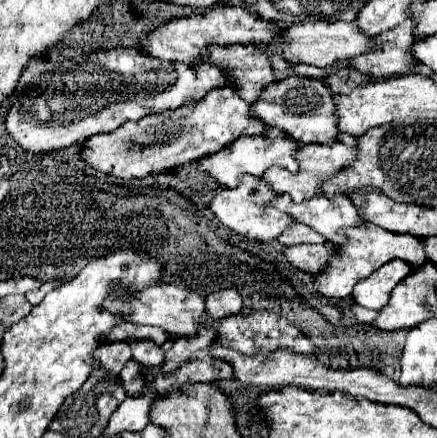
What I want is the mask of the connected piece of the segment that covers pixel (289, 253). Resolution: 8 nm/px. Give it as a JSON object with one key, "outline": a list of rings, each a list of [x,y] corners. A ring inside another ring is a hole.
{"outline":[[[323,243],[323,245],[295,245],[295,247],[285,249],[287,261],[291,261],[291,265],[295,265],[307,273],[321,273],[327,267],[331,255],[333,255],[333,251],[327,243]]]}

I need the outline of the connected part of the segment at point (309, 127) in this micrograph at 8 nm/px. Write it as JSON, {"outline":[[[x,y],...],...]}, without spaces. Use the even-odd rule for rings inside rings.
{"outline":[[[291,75],[283,81],[273,83],[263,95],[253,103],[251,115],[257,119],[263,119],[269,127],[277,127],[291,135],[293,139],[299,139],[301,143],[321,143],[321,145],[333,145],[337,143],[339,129],[337,129],[337,111],[333,101],[333,91],[327,87],[327,83],[319,79],[299,77]]]}

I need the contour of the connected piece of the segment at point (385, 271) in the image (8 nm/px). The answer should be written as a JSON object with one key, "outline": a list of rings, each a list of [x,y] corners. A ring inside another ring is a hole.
{"outline":[[[395,259],[393,263],[385,263],[379,271],[375,271],[375,275],[355,285],[353,299],[367,309],[381,311],[389,303],[393,287],[401,283],[409,273],[411,273],[411,265],[407,265],[405,261]]]}

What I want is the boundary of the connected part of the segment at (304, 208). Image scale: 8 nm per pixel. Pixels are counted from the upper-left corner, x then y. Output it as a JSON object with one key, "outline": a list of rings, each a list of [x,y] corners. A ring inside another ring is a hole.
{"outline":[[[277,195],[273,207],[291,215],[295,221],[299,219],[299,223],[313,227],[335,245],[347,243],[347,237],[341,233],[341,229],[365,225],[361,215],[357,213],[357,207],[345,195],[335,195],[333,199],[317,195],[315,199],[303,203],[293,203],[289,195]]]}

